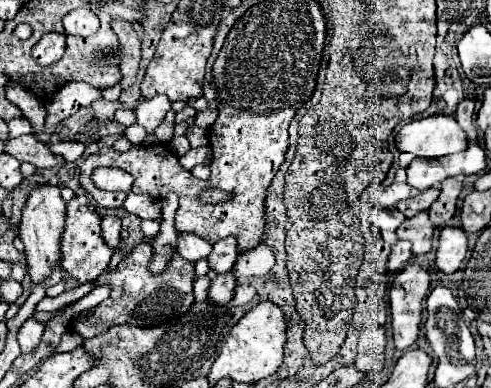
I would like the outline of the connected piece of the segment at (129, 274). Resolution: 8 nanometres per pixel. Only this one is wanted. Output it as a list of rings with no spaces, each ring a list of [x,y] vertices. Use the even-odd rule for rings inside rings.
[[[139,244],[127,258],[123,258],[115,272],[103,272],[97,280],[97,286],[109,284],[111,296],[101,302],[91,318],[77,318],[73,320],[71,328],[81,334],[83,338],[93,338],[97,334],[107,332],[111,326],[117,324],[131,324],[131,326],[161,326],[175,316],[189,310],[195,302],[193,298],[193,282],[195,282],[195,264],[181,258],[177,252],[171,254],[165,272],[151,274],[149,262],[153,258],[153,248],[149,244]]]

